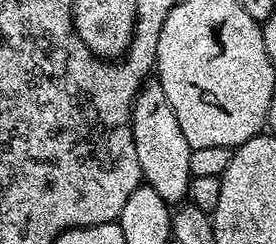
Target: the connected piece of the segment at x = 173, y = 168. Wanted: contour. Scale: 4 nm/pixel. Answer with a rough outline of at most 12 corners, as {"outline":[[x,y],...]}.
{"outline":[[160,82],[133,101],[144,185],[189,196],[191,152]]}

